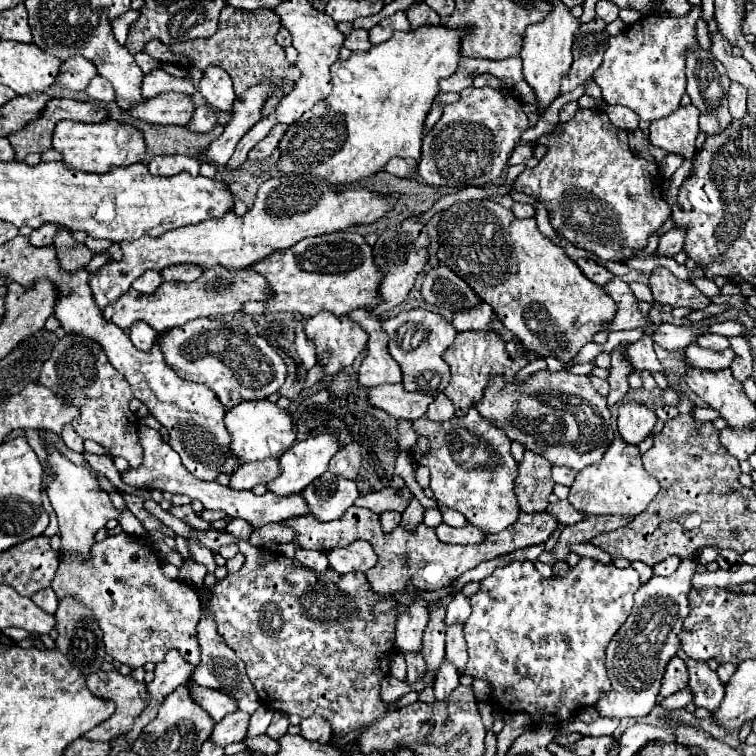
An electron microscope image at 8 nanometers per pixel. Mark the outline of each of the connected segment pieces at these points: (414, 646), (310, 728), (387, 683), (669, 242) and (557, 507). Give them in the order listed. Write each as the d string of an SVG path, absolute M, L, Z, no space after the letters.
M417 600L409 604L407 612L399 616L397 628L395 628L395 648L399 652L421 652L421 642L423 642L423 632L429 622L429 612L427 612L427 602Z
M311 716L311 718L301 720L299 728L301 728L301 736L307 738L307 740L313 740L313 742L319 742L319 744L331 742L331 726L319 716Z
M387 676L383 680L383 684L381 684L381 700L383 700L383 704L387 708L391 708L401 696L405 696L405 694L409 694L412 691L422 691L424 688L424 683L420 681L415 684L407 684L403 680L397 680L393 676Z
M679 226L679 228L669 230L667 234L661 236L657 252L667 252L667 256L675 256L683 248L685 236L687 236L687 228L685 226Z
M559 500L557 504L549 504L545 512L555 516L559 526L571 526L571 524L583 520L583 516L579 516L579 512L575 512L575 508L571 508L571 504L567 500Z

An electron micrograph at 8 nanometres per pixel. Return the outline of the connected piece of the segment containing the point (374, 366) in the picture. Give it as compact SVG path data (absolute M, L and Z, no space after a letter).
M353 310L347 318L355 320L367 334L367 354L357 372L357 380L361 386L381 386L381 384L397 384L401 382L401 368L387 352L387 334L383 332L377 318L367 316L365 310Z

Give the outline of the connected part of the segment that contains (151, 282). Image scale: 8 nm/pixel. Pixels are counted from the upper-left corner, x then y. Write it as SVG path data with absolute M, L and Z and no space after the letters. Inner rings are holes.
M151 270L151 272L145 272L141 278L137 278L137 280L133 282L133 288L135 288L137 292L151 294L151 292L155 292L155 288L159 288L159 284L161 284L161 274Z

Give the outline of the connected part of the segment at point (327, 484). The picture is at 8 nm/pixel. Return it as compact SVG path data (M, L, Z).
M325 472L319 480L311 482L303 492L309 514L319 522L339 518L349 506L353 506L359 490L353 480L345 480L331 472Z

